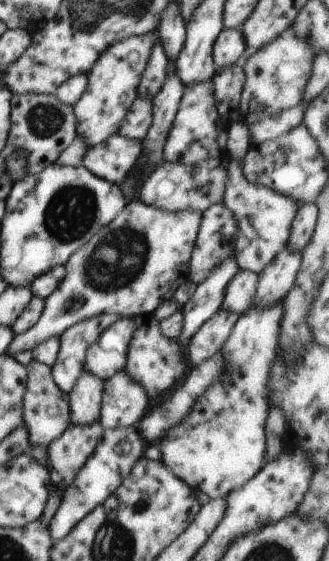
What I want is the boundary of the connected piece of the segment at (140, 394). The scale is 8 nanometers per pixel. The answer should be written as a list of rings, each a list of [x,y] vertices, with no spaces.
[[[123,369],[104,380],[99,420],[103,428],[134,426],[148,410],[150,398],[142,384]]]

